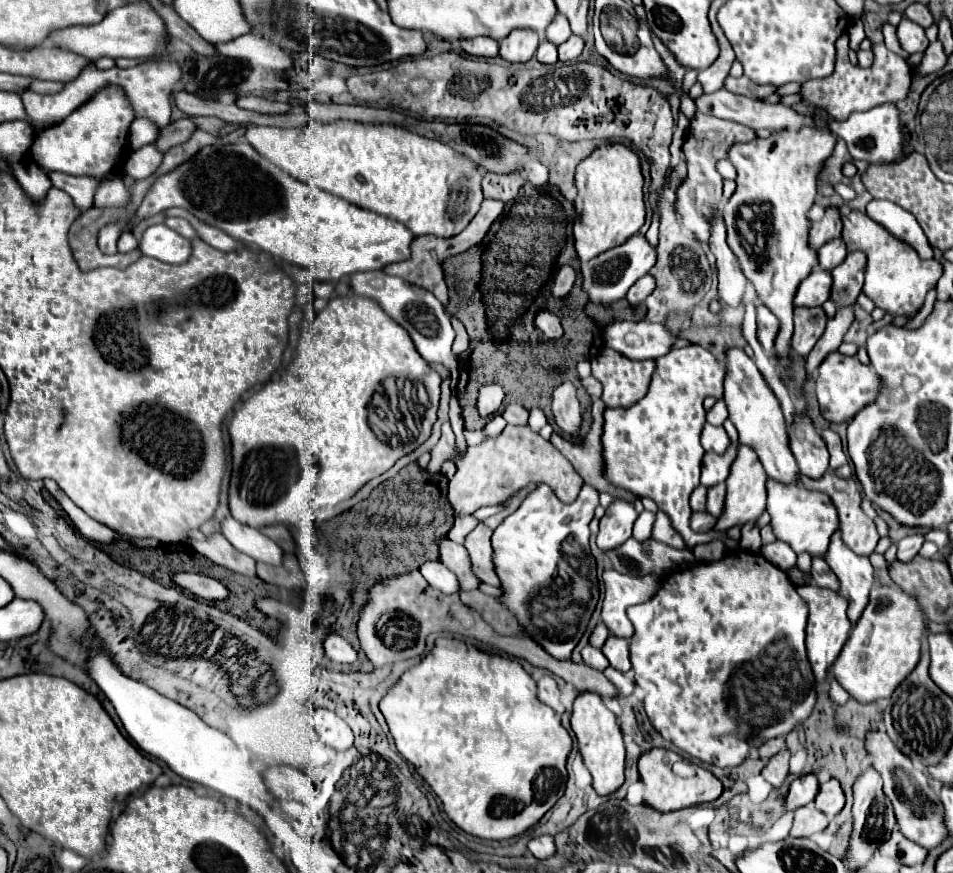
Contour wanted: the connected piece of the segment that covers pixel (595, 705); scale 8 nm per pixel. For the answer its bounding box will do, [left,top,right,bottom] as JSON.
[570,691,624,795]

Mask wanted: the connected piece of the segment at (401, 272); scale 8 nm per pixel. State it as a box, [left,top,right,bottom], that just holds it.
[384,199,504,307]

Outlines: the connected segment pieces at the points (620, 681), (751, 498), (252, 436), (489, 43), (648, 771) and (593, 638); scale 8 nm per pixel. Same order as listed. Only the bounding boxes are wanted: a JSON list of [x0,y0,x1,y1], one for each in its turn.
[[604,667,634,695],[712,445,766,531],[228,295,442,529],[462,37,498,59],[638,749,722,813],[590,623,608,649]]

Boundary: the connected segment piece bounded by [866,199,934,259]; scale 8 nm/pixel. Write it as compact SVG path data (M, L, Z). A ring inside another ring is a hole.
M872 199L866 205L866 213L880 225L884 225L890 233L898 235L900 239L908 241L922 259L932 259L934 257L934 249L930 247L924 231L920 229L916 217L908 211L904 211L902 207L890 203L890 201L876 201Z

